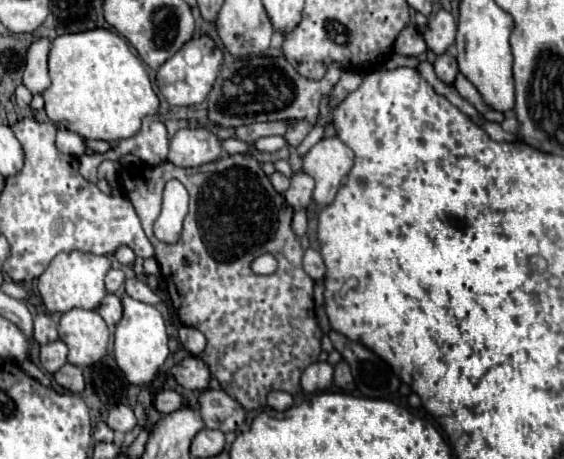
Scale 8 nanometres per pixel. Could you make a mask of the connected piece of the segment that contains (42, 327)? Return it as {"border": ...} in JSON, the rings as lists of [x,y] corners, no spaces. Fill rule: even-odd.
{"border":[[[48,315],[34,317],[34,339],[38,345],[58,341],[58,325]]]}

